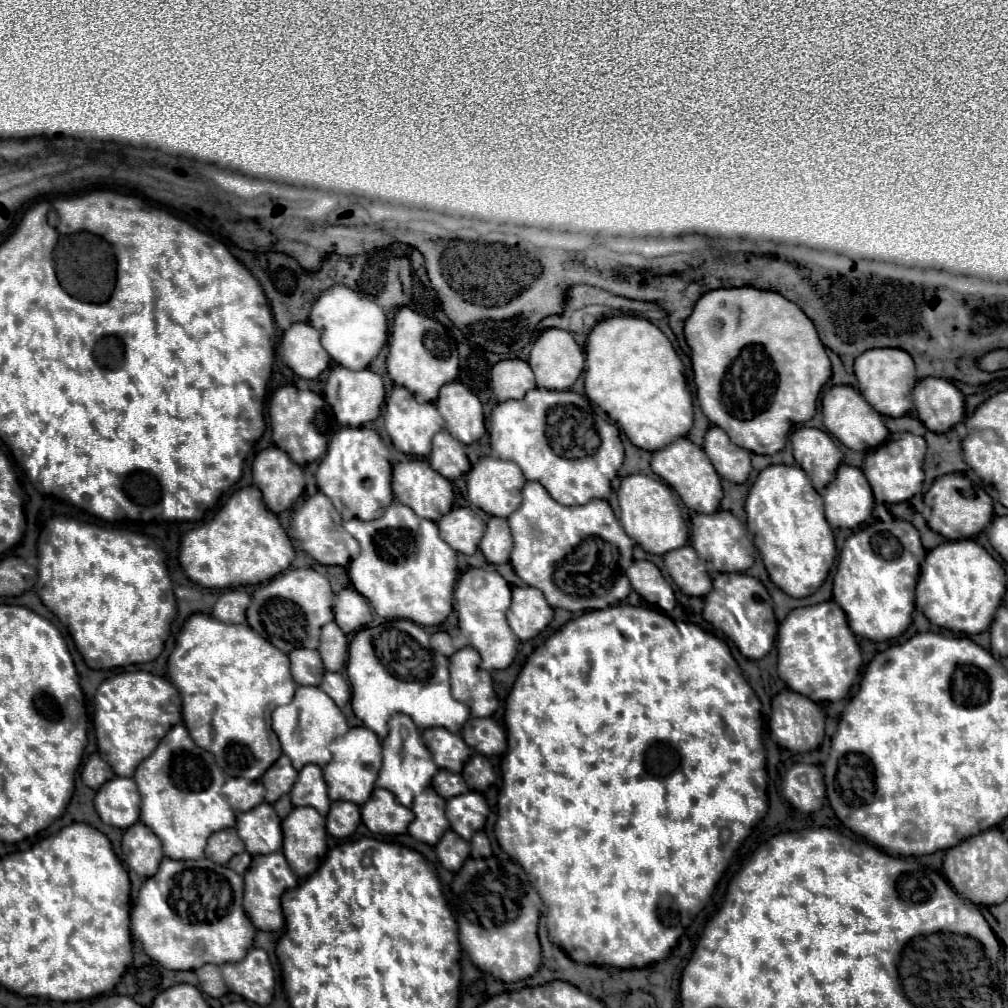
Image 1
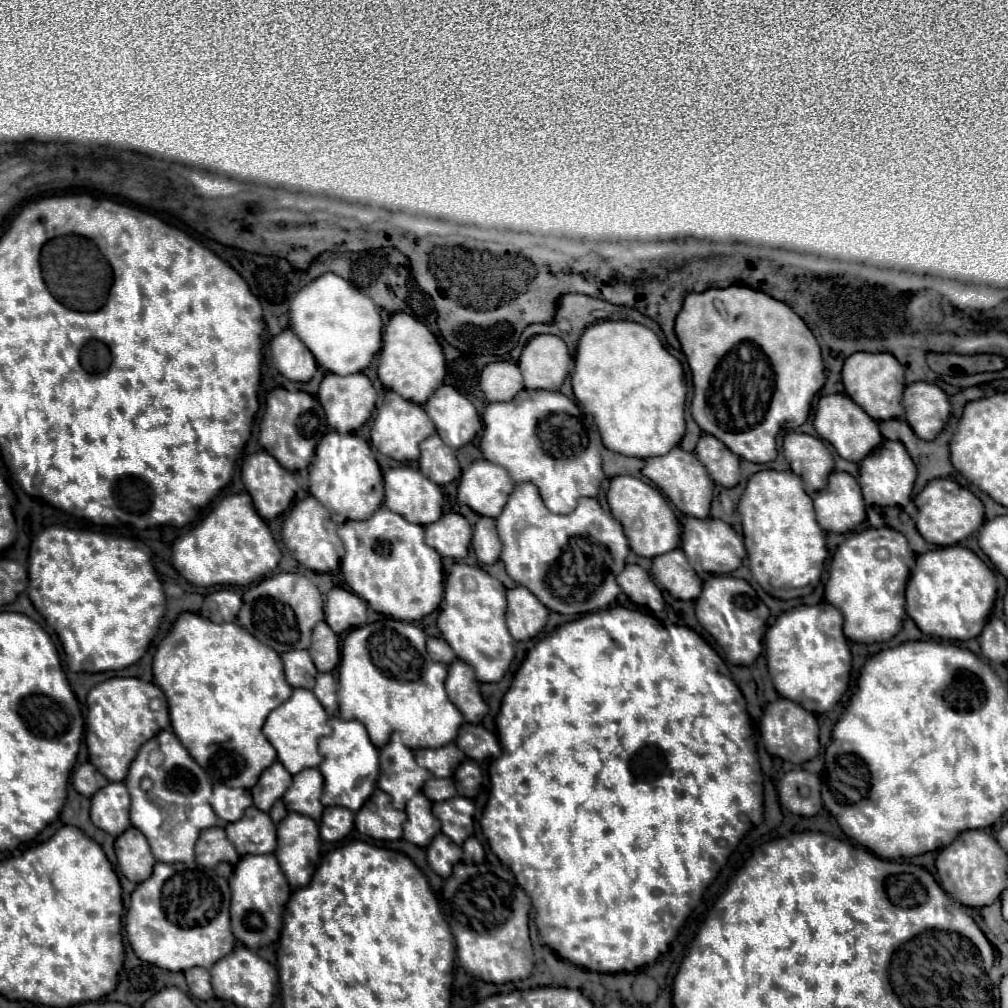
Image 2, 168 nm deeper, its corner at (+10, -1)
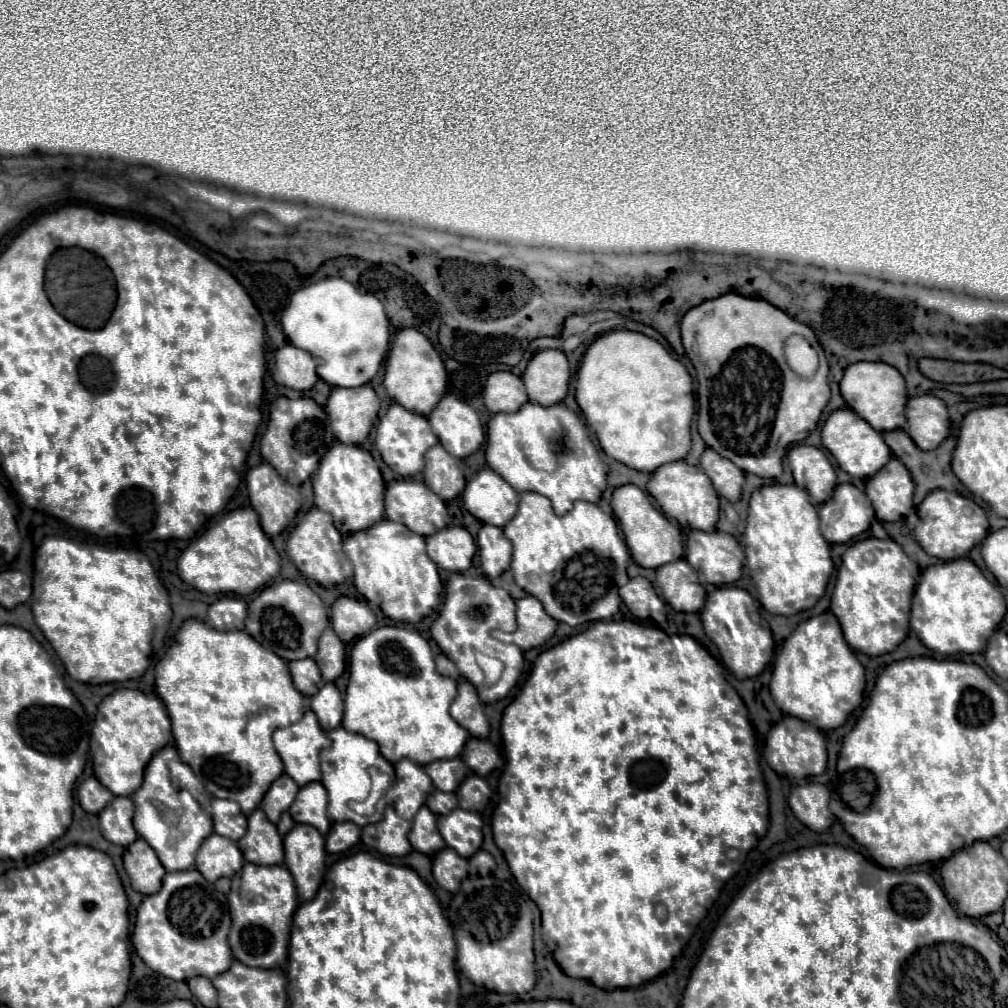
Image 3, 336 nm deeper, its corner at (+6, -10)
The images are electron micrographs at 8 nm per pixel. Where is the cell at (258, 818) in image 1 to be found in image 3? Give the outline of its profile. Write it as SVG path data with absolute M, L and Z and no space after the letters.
M263 810L249 814L247 834L237 842L247 862L253 864L283 864L283 838Z

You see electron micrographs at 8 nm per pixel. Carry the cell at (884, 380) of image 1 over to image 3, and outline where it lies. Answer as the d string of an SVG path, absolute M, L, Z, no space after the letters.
M883 362L851 364L845 370L845 376L839 386L841 386L841 396L845 398L847 406L851 410L855 410L863 420L867 420L877 432L905 428L905 424L907 424L907 418L905 418L907 388L905 388L903 376L893 366L883 364Z

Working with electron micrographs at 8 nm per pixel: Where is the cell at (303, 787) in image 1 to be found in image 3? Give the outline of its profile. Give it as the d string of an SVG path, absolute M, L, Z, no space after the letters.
M309 782L303 786L289 812L297 824L315 826L323 836L331 826L327 818L327 790L323 790L321 782Z

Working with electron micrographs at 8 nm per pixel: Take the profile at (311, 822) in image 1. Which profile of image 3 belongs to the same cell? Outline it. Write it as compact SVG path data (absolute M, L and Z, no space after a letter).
M295 824L293 830L285 836L283 846L285 846L285 866L287 870L291 870L295 878L295 888L299 898L311 900L317 894L319 884L325 876L325 838L313 826Z

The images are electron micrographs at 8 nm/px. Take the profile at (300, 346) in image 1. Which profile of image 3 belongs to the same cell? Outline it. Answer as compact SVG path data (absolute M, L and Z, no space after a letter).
M285 344L283 348L275 352L275 364L277 364L275 382L287 388L309 390L319 380L315 372L317 368L315 358L309 352L299 350L293 344Z

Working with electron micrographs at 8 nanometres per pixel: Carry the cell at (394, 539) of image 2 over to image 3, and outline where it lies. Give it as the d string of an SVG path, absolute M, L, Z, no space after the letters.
M381 520L375 526L349 534L343 540L343 550L345 556L351 560L353 564L353 578L355 578L355 588L359 590L359 594L365 596L367 602L375 604L381 608L381 612L397 622L409 622L415 624L419 620L423 620L425 616L431 616L433 610L439 606L441 602L441 592L443 592L443 584L437 572L435 562L431 562L431 558L427 558L425 552L425 538L407 530L407 526L399 524L399 522L391 522L391 520Z

